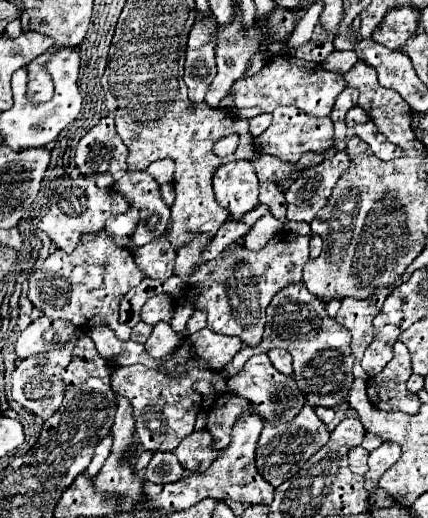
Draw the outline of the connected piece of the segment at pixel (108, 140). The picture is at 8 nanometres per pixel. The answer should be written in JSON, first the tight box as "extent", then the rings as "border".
{"extent":[75,117,127,179],"border":[[[103,117],[93,129],[81,137],[75,149],[75,165],[81,175],[101,175],[111,173],[113,179],[121,179],[127,171],[127,149],[117,137],[113,117]]]}

